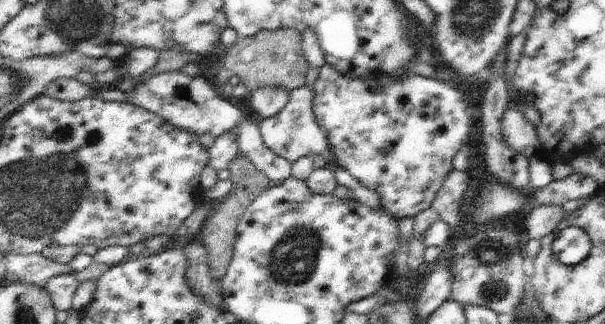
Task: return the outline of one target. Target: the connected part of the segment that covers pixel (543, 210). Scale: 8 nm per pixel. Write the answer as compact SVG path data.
M542 205L538 209L532 209L524 223L524 241L544 239L552 231L558 231L558 223L566 217L568 215L562 211L562 207Z

